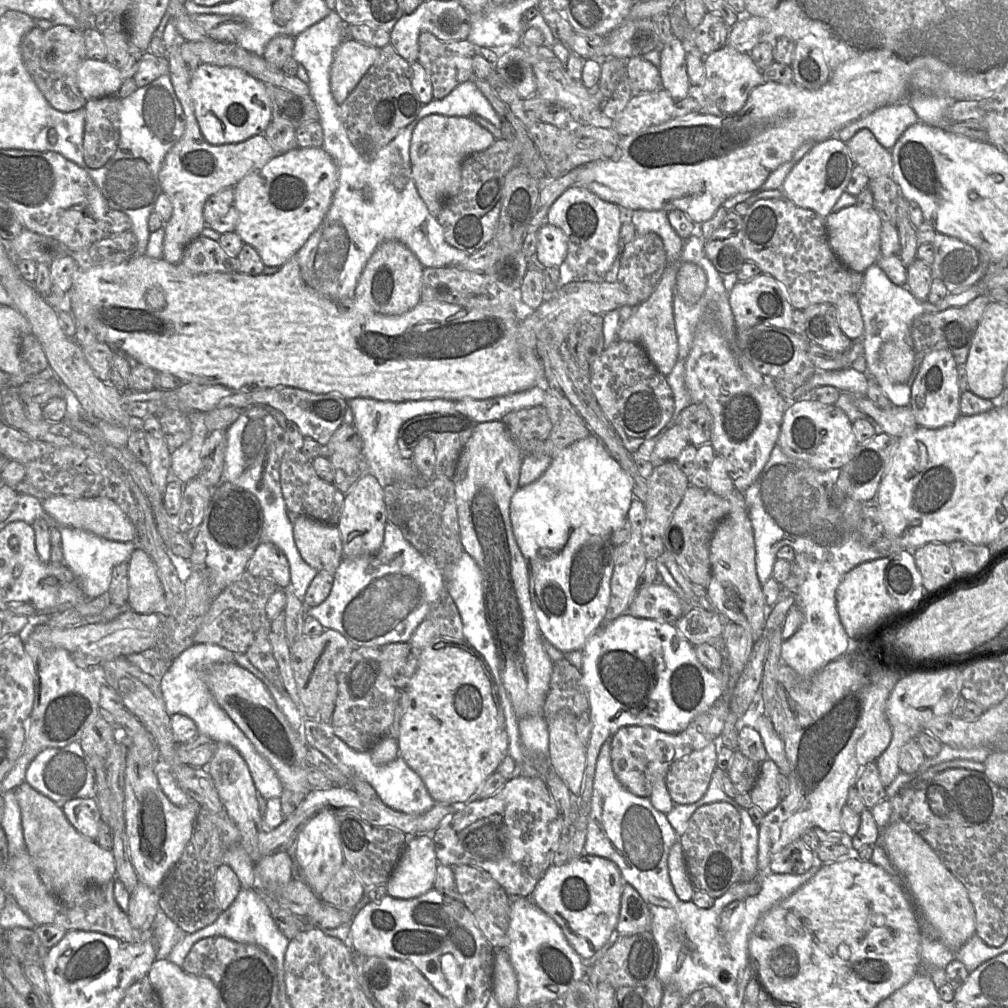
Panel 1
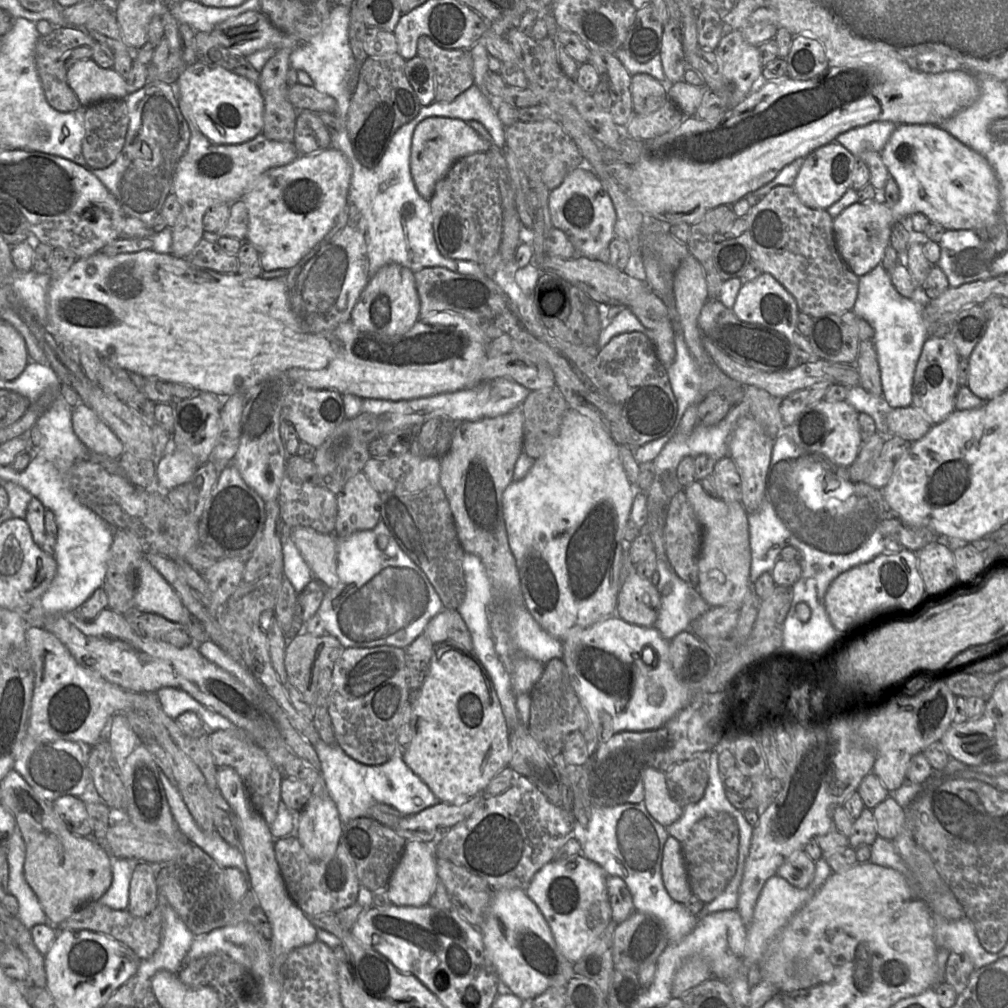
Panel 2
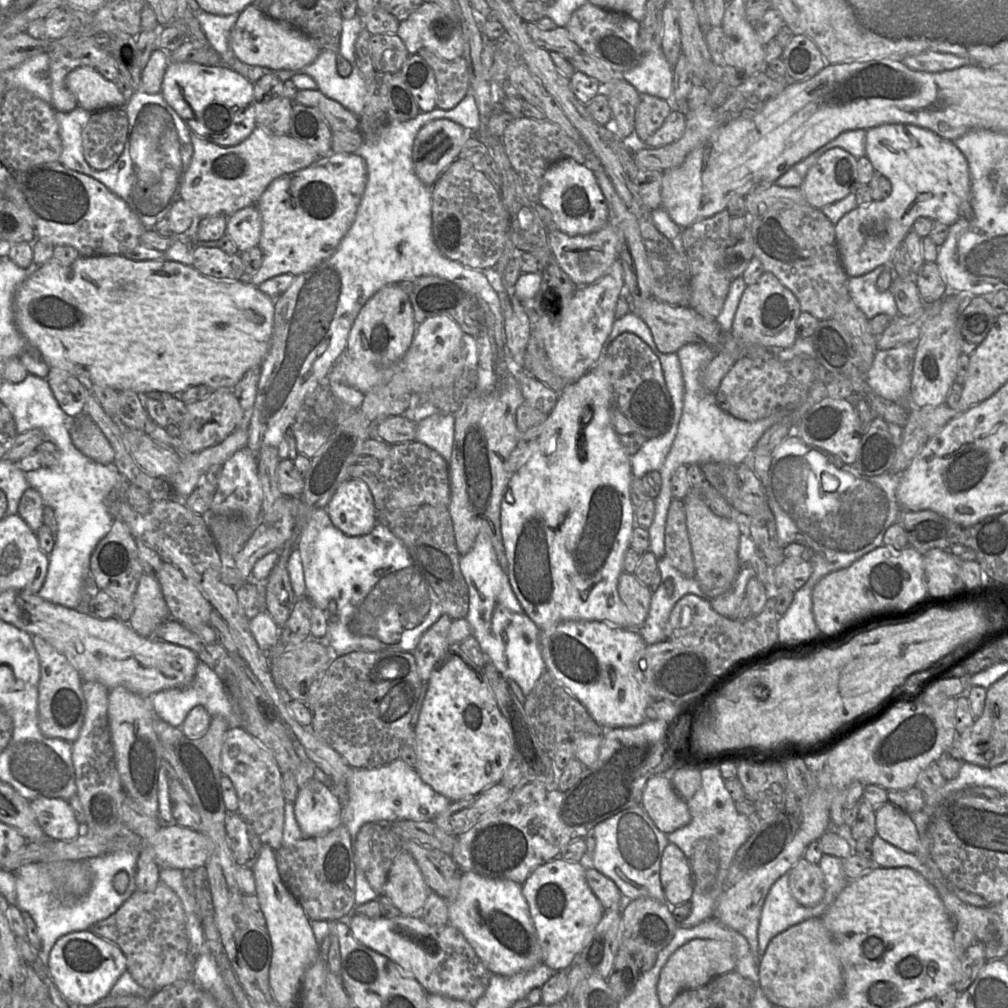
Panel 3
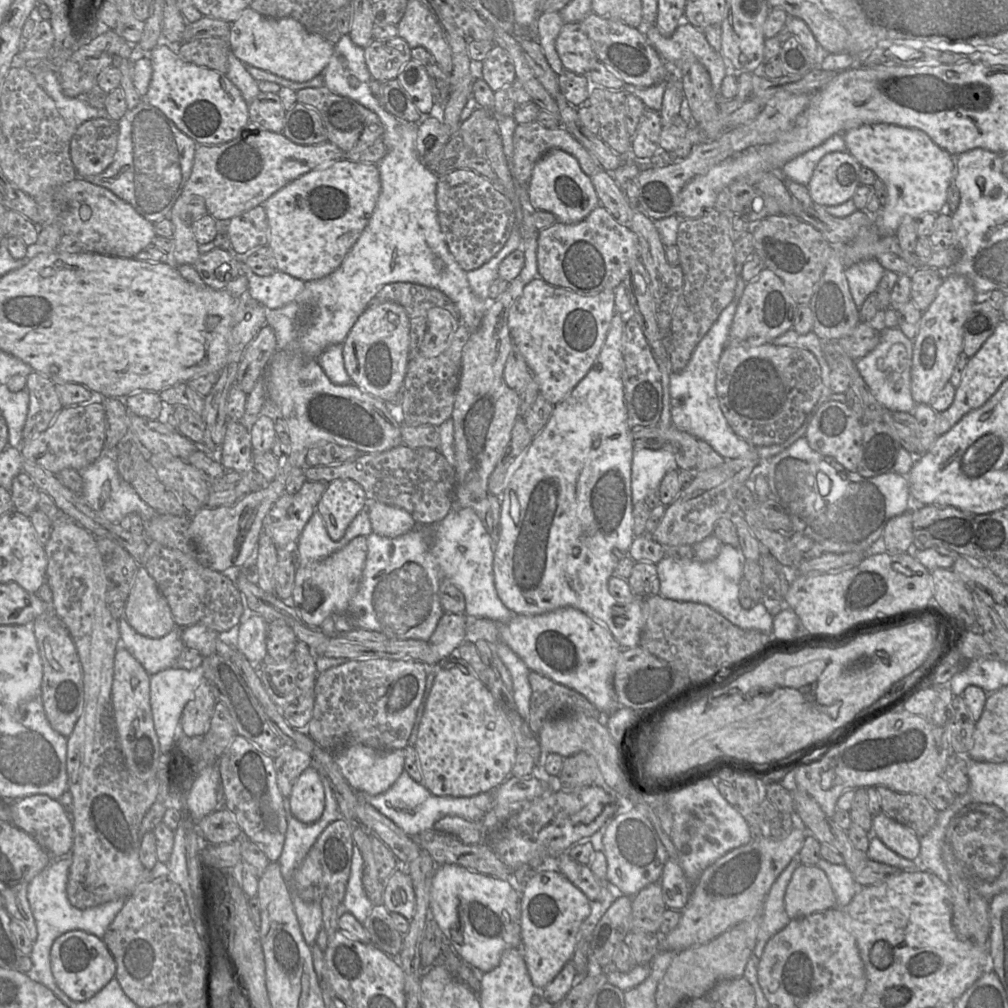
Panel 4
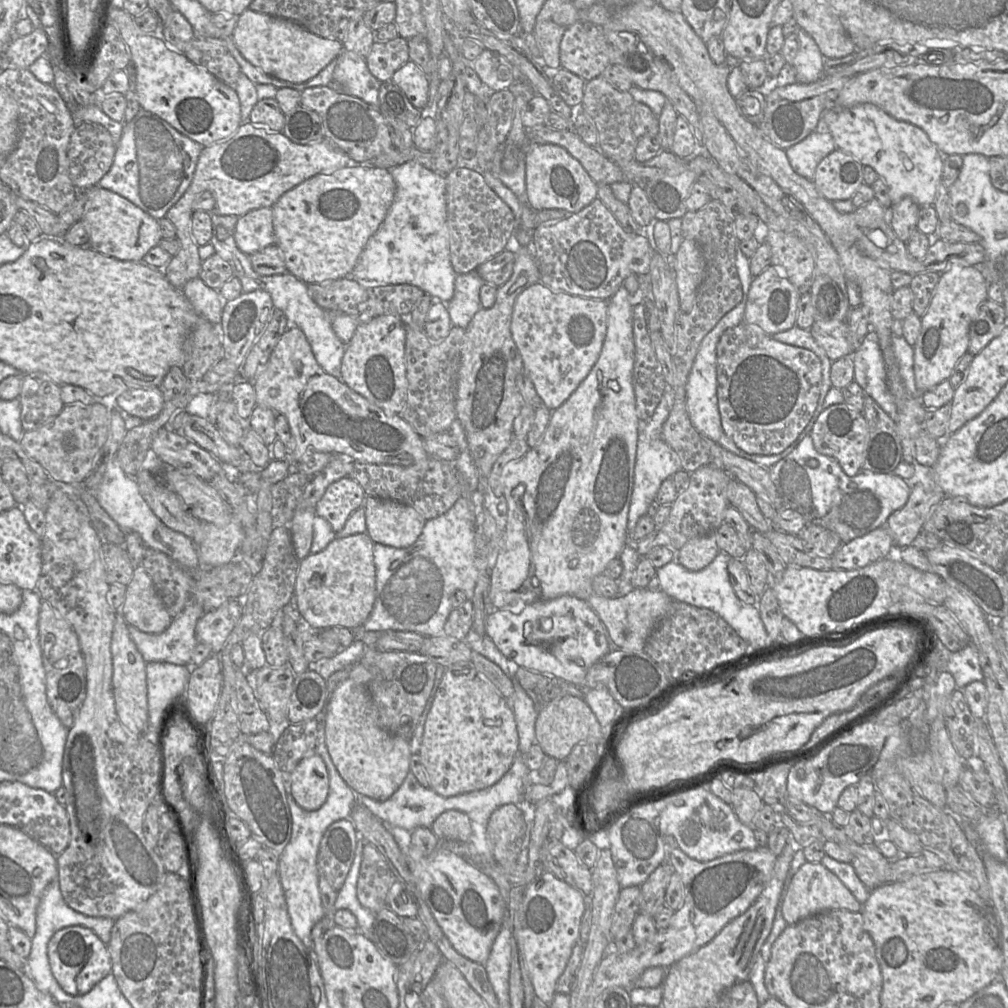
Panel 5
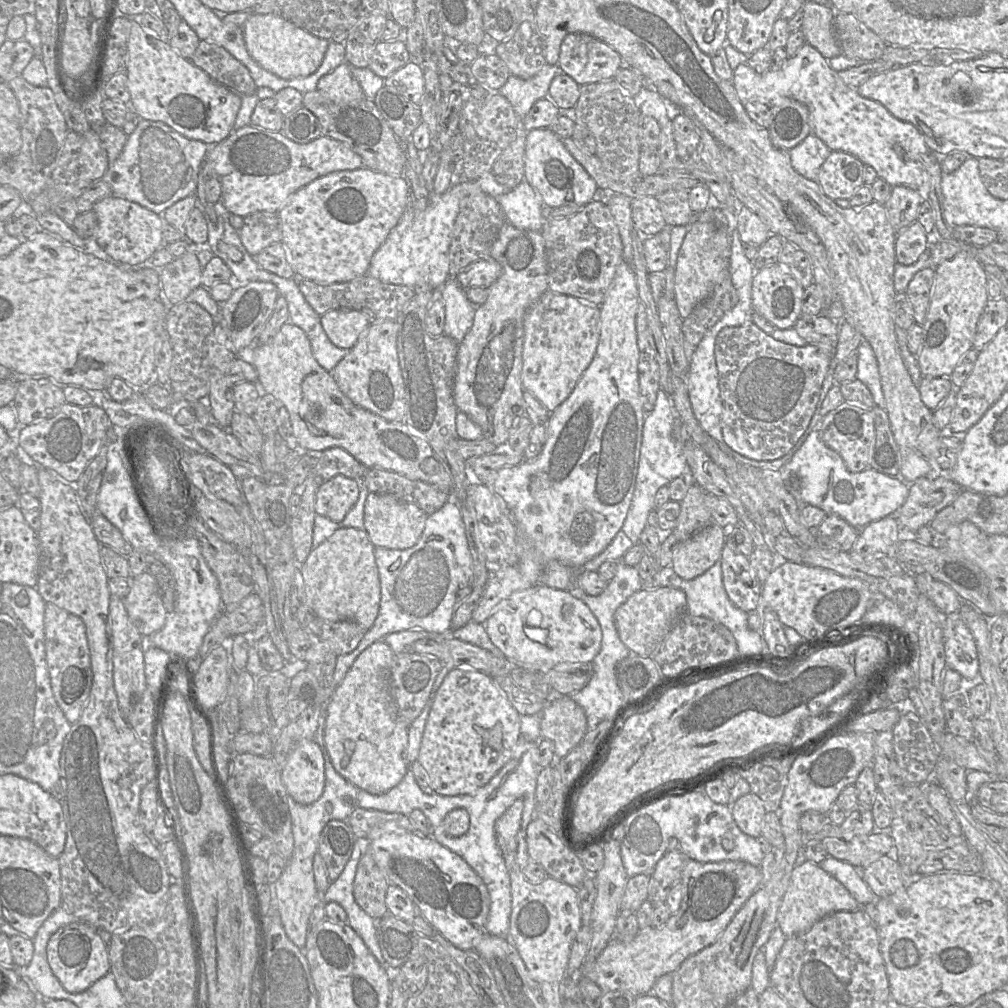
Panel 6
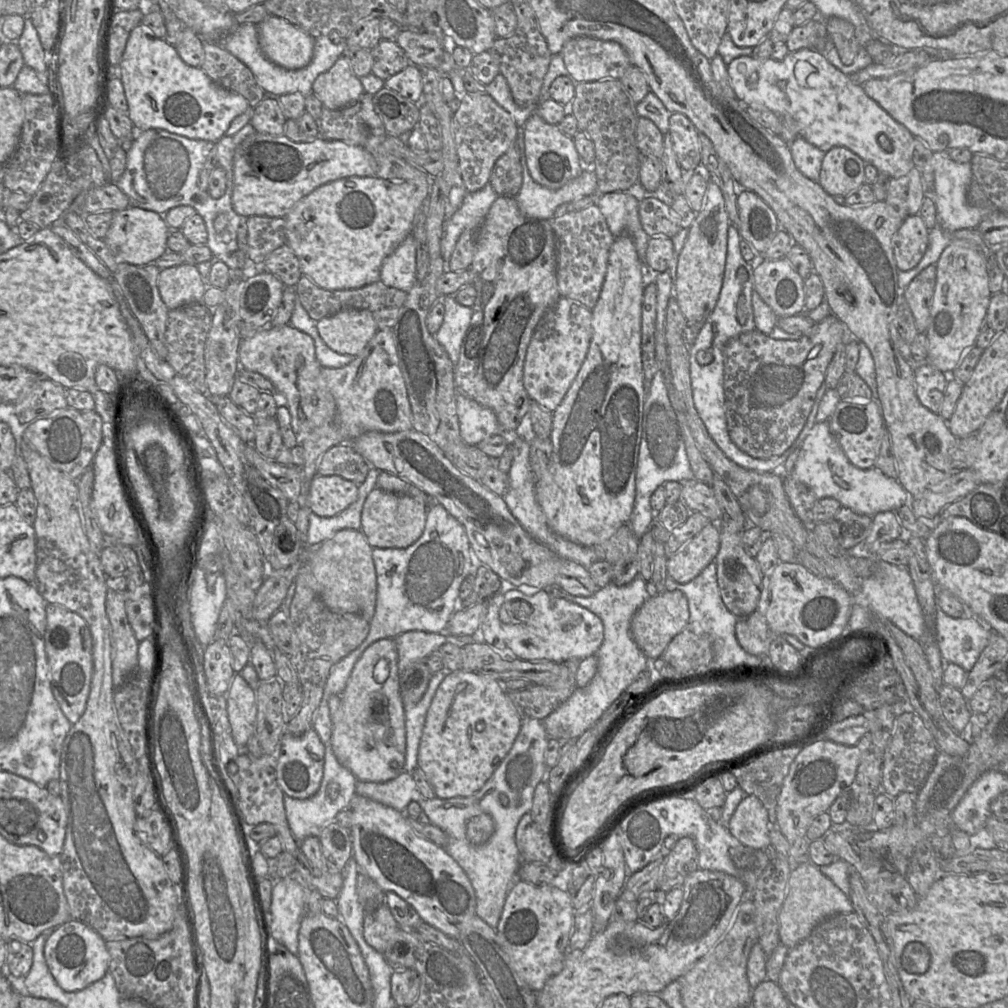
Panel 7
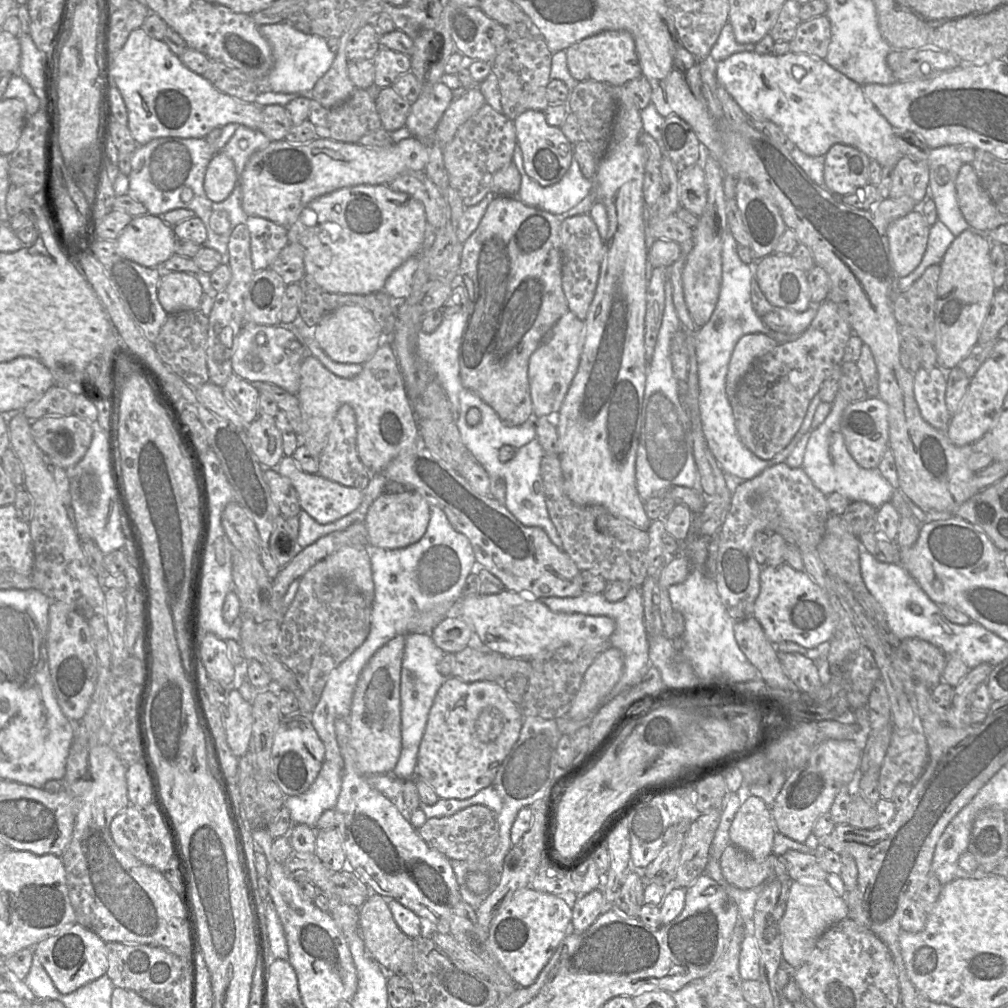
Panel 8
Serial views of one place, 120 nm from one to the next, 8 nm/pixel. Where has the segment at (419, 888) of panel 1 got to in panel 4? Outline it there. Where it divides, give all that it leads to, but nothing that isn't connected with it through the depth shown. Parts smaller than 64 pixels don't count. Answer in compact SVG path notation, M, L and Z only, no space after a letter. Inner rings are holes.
M397 868L388 878L383 894L383 905L392 913L401 914L411 921L415 914L416 896L410 875Z

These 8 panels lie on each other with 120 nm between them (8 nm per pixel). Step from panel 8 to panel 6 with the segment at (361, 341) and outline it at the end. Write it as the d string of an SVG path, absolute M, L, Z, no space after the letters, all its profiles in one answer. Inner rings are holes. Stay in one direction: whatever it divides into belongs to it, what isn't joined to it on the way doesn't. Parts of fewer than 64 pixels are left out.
M337 309L321 316L321 325L338 348L350 350L370 323L367 316L353 309Z

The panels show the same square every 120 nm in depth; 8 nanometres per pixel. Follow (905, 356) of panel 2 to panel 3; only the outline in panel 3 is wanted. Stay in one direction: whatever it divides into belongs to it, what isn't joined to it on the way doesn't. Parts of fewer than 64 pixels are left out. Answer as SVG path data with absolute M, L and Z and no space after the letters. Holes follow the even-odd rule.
M890 263L880 265L864 275L848 278L849 294L868 319L877 314L887 314L891 318L899 315L892 292L879 291L876 287L879 275L891 267Z

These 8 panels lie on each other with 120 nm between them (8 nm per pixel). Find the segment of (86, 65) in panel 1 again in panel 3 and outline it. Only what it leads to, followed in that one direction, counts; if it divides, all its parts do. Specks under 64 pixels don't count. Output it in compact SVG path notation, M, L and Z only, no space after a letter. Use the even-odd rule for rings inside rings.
M78 67L67 75L65 81L78 106L89 112L126 106L115 82L105 79L95 68Z

